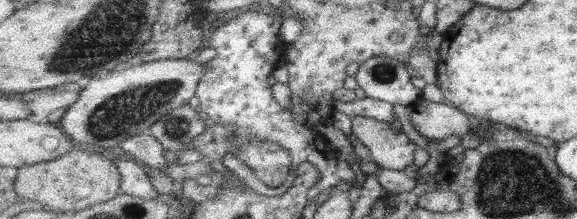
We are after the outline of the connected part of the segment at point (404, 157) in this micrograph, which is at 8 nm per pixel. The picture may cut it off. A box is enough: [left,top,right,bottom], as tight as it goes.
[351,114,417,171]

